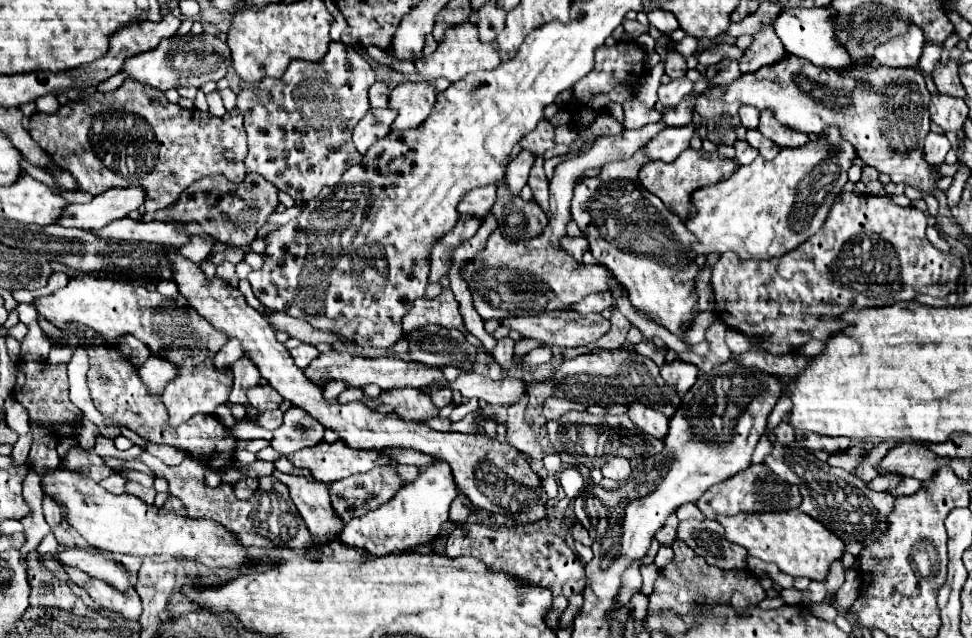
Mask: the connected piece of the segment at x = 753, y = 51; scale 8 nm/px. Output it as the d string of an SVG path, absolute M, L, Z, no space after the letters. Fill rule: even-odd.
M772 21L762 25L758 33L754 33L752 45L744 51L740 59L740 71L742 74L756 73L760 67L768 67L778 63L780 59L786 59L790 53L780 43L780 37L776 31L772 31Z

